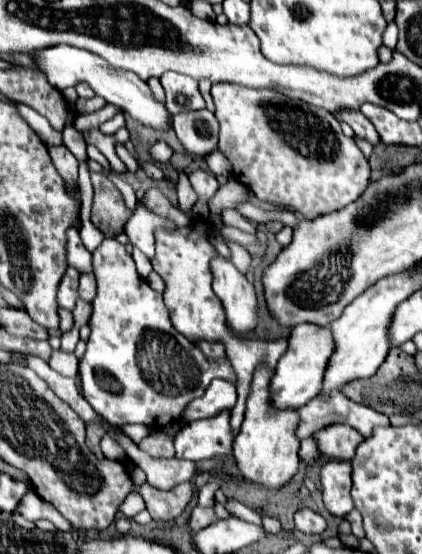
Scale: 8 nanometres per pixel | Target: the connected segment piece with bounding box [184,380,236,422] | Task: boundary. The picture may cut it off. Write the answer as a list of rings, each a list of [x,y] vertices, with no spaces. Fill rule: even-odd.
[[[214,380],[208,388],[206,394],[194,402],[184,412],[184,420],[192,422],[198,418],[212,418],[220,414],[222,410],[230,410],[236,402],[236,386],[226,380]]]

